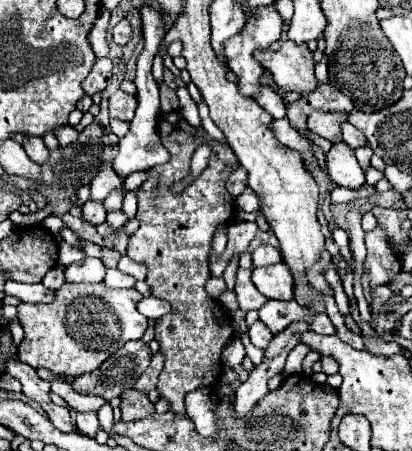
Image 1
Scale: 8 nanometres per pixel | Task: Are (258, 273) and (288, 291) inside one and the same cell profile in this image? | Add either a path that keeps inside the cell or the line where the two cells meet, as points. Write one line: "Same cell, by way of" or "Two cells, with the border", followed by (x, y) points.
Same cell, by way of (272, 285)

